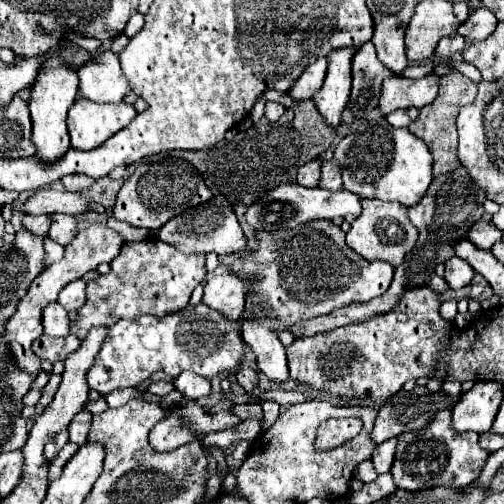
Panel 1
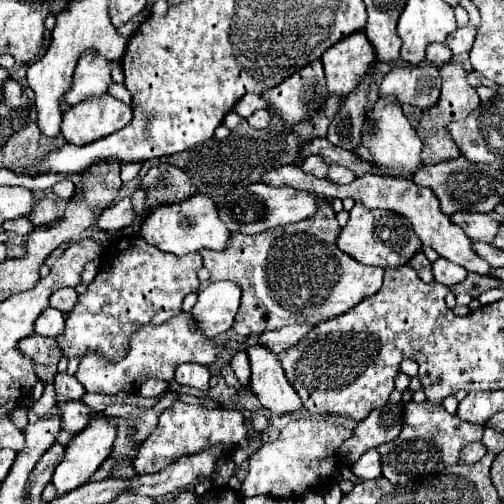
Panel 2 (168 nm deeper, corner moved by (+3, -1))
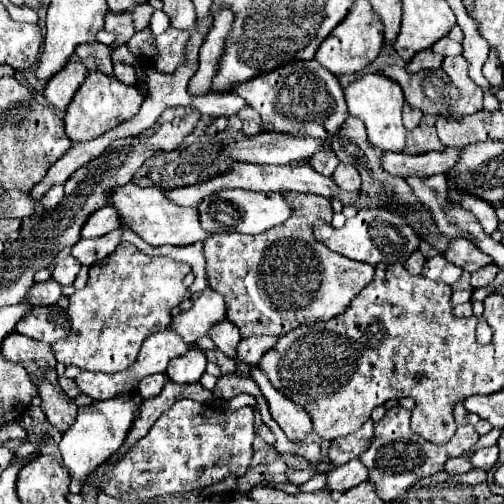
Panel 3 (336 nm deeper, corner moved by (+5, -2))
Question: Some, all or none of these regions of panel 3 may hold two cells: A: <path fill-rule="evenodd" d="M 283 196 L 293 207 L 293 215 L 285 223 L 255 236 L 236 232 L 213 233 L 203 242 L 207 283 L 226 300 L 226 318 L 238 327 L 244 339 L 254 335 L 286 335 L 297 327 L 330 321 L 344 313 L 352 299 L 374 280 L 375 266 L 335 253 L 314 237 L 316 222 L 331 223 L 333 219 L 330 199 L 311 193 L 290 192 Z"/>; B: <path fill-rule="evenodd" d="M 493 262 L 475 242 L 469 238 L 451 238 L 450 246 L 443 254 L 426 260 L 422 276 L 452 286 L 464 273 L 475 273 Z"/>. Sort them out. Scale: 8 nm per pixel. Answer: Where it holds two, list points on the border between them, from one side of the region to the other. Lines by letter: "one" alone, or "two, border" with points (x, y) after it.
A: one
B: two, border (443, 254), (445, 258), (457, 264), (464, 272)

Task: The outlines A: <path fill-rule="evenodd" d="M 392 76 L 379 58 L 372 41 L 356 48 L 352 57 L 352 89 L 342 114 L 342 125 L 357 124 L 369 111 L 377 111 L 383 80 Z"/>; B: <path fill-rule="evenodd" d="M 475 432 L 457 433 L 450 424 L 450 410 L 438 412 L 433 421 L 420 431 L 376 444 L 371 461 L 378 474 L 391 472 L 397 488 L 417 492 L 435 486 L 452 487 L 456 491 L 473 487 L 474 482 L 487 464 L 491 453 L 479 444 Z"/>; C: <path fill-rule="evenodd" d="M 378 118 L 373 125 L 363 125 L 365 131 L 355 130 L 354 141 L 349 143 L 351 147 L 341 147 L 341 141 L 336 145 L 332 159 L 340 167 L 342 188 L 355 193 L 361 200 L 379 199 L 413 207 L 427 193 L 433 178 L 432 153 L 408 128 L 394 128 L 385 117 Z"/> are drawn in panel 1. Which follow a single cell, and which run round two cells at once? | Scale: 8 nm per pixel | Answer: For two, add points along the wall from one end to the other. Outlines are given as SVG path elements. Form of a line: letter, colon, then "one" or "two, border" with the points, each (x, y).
A: one
B: two, border (398, 437), (394, 454), (390, 471)
C: one

